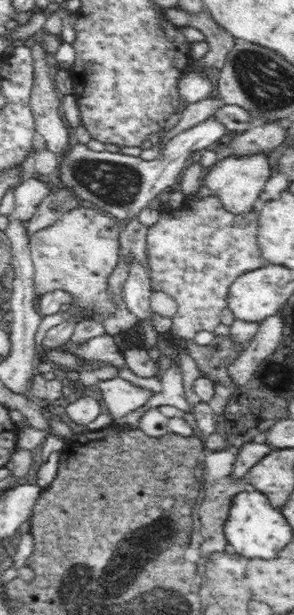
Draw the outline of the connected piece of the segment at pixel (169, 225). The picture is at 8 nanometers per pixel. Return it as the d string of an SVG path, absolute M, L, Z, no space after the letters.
M210 195L198 199L185 196L183 207L173 212L160 213L159 221L148 228L146 238L146 253L149 257L150 285L154 291L163 291L173 297L178 303L176 314L172 317L171 333L179 345L179 359L181 376L183 376L183 391L191 409L200 402L193 384L202 376L197 363L189 353L189 343L195 339L199 331L215 331L221 323L221 312L227 307L227 294L231 285L249 271L259 269L265 265L264 257L258 245L258 213L252 209L250 213L235 215L222 208L218 197Z

